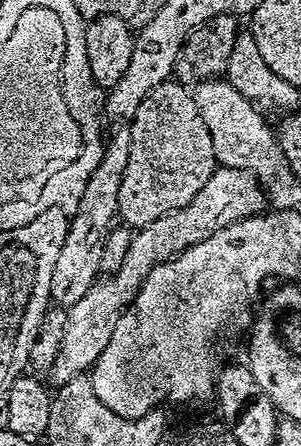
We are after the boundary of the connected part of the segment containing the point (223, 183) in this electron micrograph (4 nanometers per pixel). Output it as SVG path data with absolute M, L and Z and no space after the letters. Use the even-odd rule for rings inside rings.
M217 167L202 186L198 194L184 208L160 219L155 219L144 229L133 235L133 245L126 253L126 265L119 267L112 282L107 286L98 280L90 290L67 309L67 320L64 336L55 360L48 366L55 385L65 384L76 376L83 375L96 363L98 355L106 348L114 332L114 326L125 308L132 303L149 270L164 260L172 259L182 250L210 238L218 229L242 220L250 215L261 215L268 206L267 195L260 189L257 176L244 171L238 180L236 169ZM259 188L259 190L258 190ZM126 266L126 267L125 267Z

